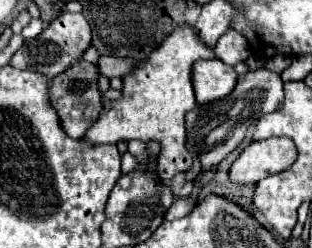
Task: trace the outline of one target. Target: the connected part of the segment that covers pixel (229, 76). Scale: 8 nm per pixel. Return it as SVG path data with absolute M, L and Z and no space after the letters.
M198 60L198 64L194 64L196 102L202 106L230 96L236 86L236 80L236 70L222 60Z

